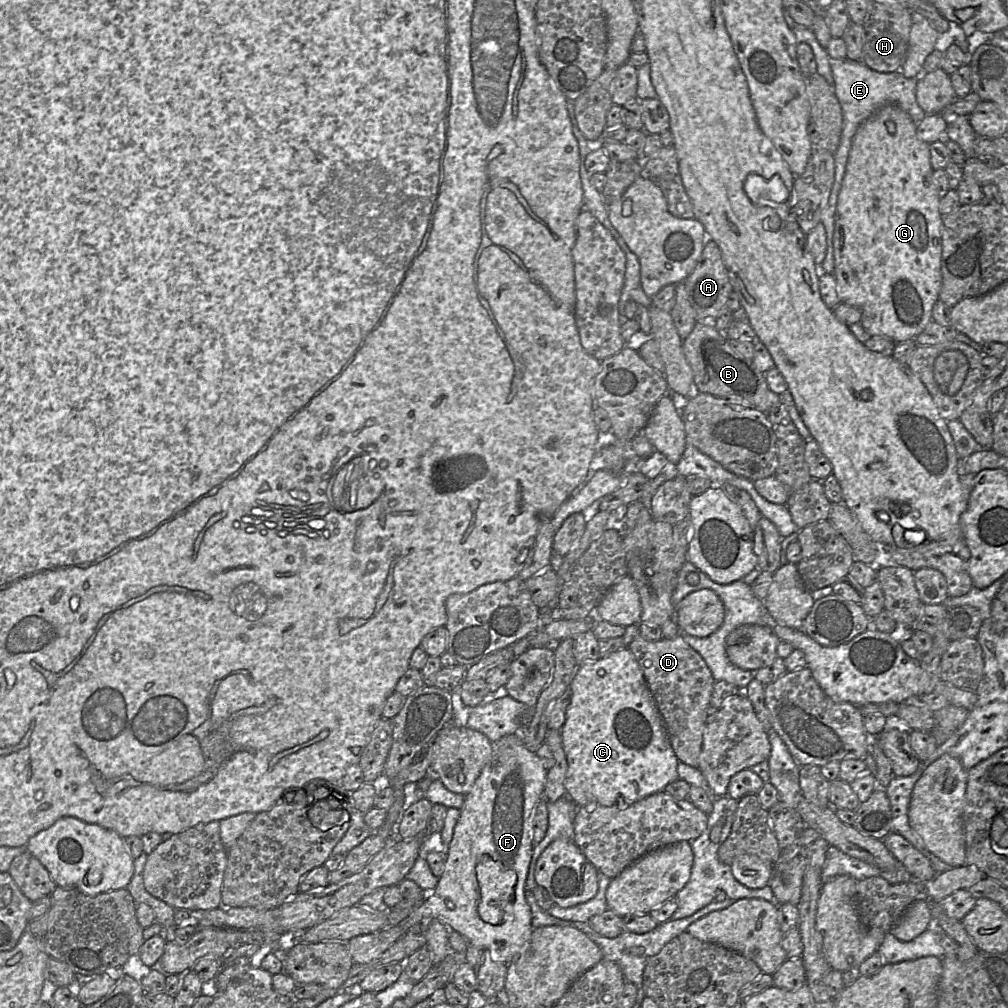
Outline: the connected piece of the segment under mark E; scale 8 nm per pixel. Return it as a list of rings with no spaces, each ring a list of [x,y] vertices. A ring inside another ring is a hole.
[[[829,57],[830,66],[834,79],[835,95],[842,109],[842,132],[837,150],[834,153],[835,173],[834,181],[829,195],[827,205],[822,210],[820,222],[825,227],[827,237],[826,256],[820,265],[816,264],[818,276],[824,273],[834,273],[834,254],[833,254],[833,232],[834,220],[837,205],[837,198],[841,188],[842,179],[845,173],[846,162],[851,147],[852,138],[859,126],[871,117],[878,108],[888,102],[899,105],[903,110],[915,116],[917,125],[926,116],[926,113],[916,101],[915,91],[919,78],[906,78],[899,71],[890,73],[876,72],[867,67],[862,61],[851,61],[848,59],[837,60]]]

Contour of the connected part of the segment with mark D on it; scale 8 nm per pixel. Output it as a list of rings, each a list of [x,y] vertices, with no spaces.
[[[638,633],[627,648],[632,651],[641,667],[678,761],[698,768],[707,725],[705,714],[711,704],[715,683],[707,663],[680,634],[672,639],[662,637],[658,641],[650,641]]]

